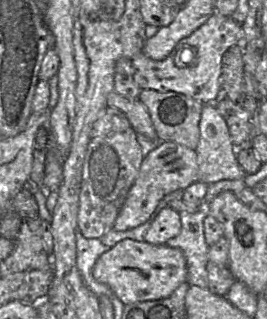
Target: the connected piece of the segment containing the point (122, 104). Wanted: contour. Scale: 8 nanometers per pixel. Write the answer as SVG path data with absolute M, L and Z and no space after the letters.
M111 92L107 96L107 106L122 111L137 134L159 141L151 116L139 100L128 100L116 92Z

